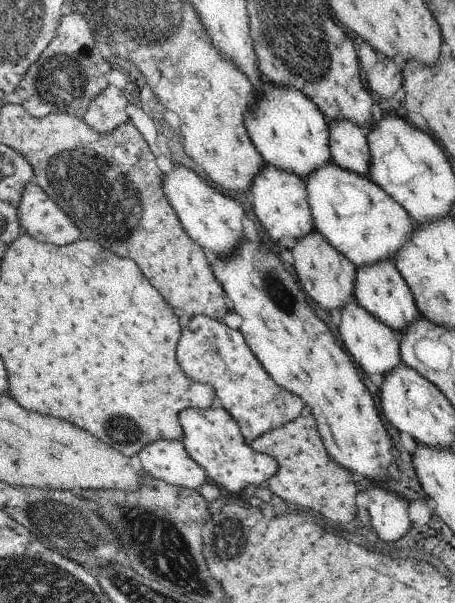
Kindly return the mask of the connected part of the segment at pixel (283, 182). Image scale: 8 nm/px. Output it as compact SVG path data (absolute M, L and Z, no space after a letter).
M264 164L263 170L259 170L259 174L255 174L255 178L251 180L251 188L247 195L246 206L253 210L259 224L269 237L282 247L288 247L297 240L305 238L305 234L313 232L304 180L299 176Z

